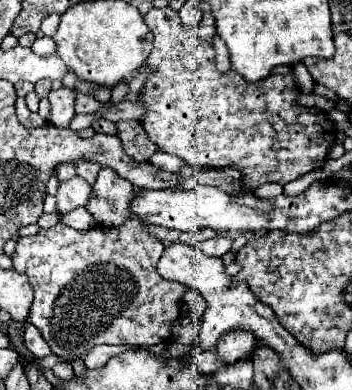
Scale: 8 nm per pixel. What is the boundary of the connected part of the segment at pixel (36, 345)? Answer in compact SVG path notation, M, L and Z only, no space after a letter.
M29 324L29 326L25 328L23 342L25 342L27 350L33 354L33 358L45 358L45 356L49 356L49 354L51 354L51 350L49 350L47 342L39 336L39 330L37 330L33 324Z

